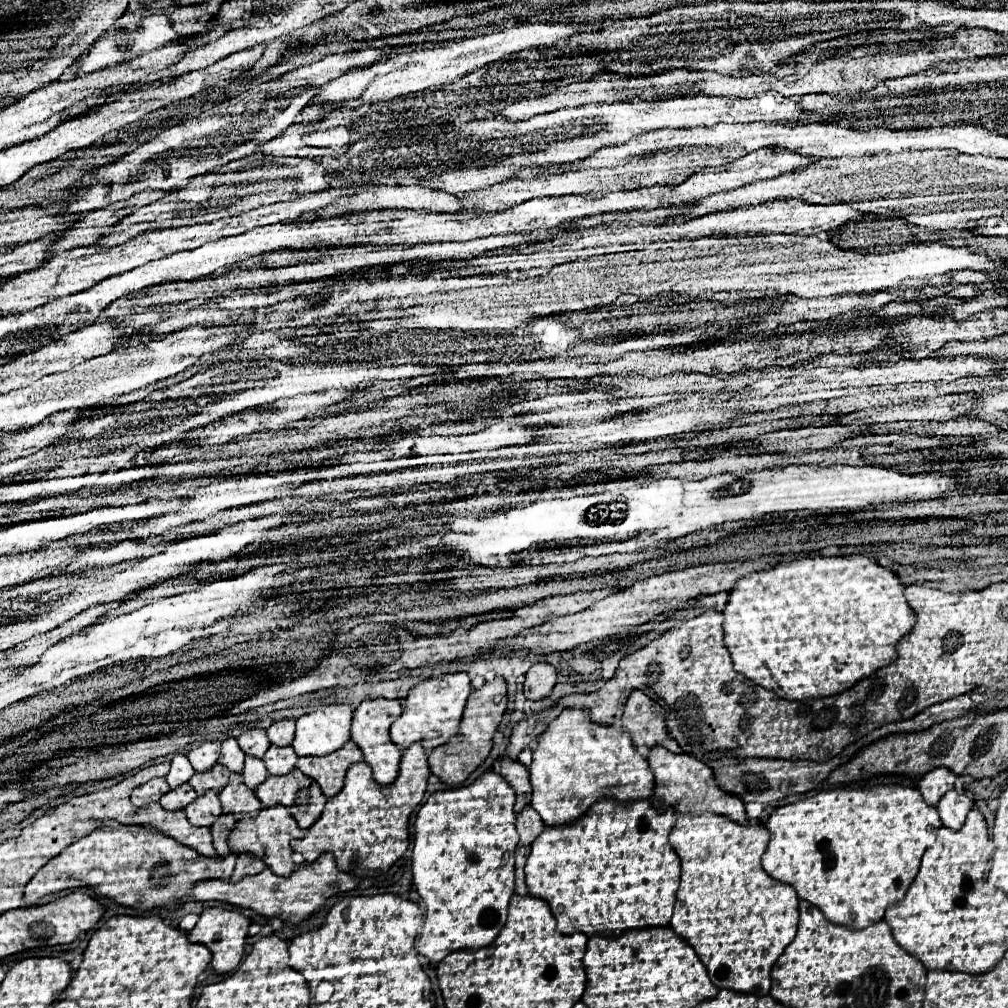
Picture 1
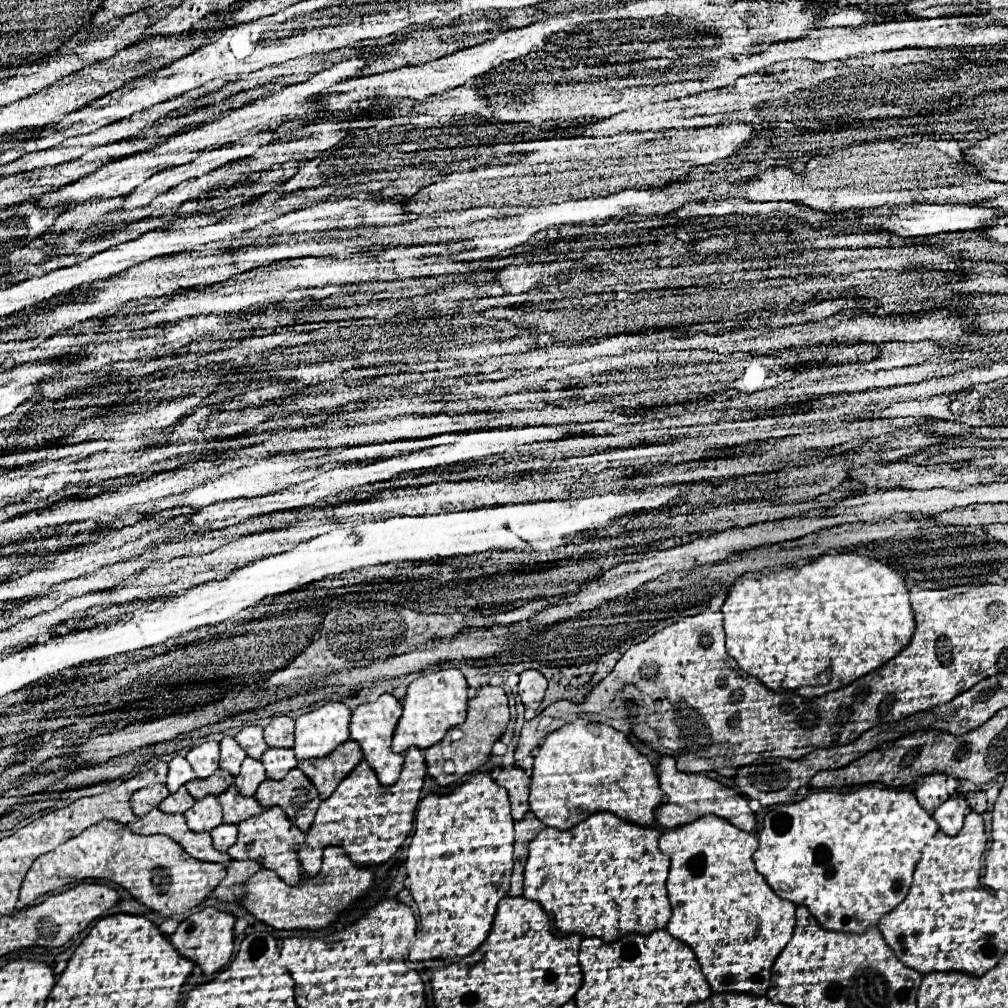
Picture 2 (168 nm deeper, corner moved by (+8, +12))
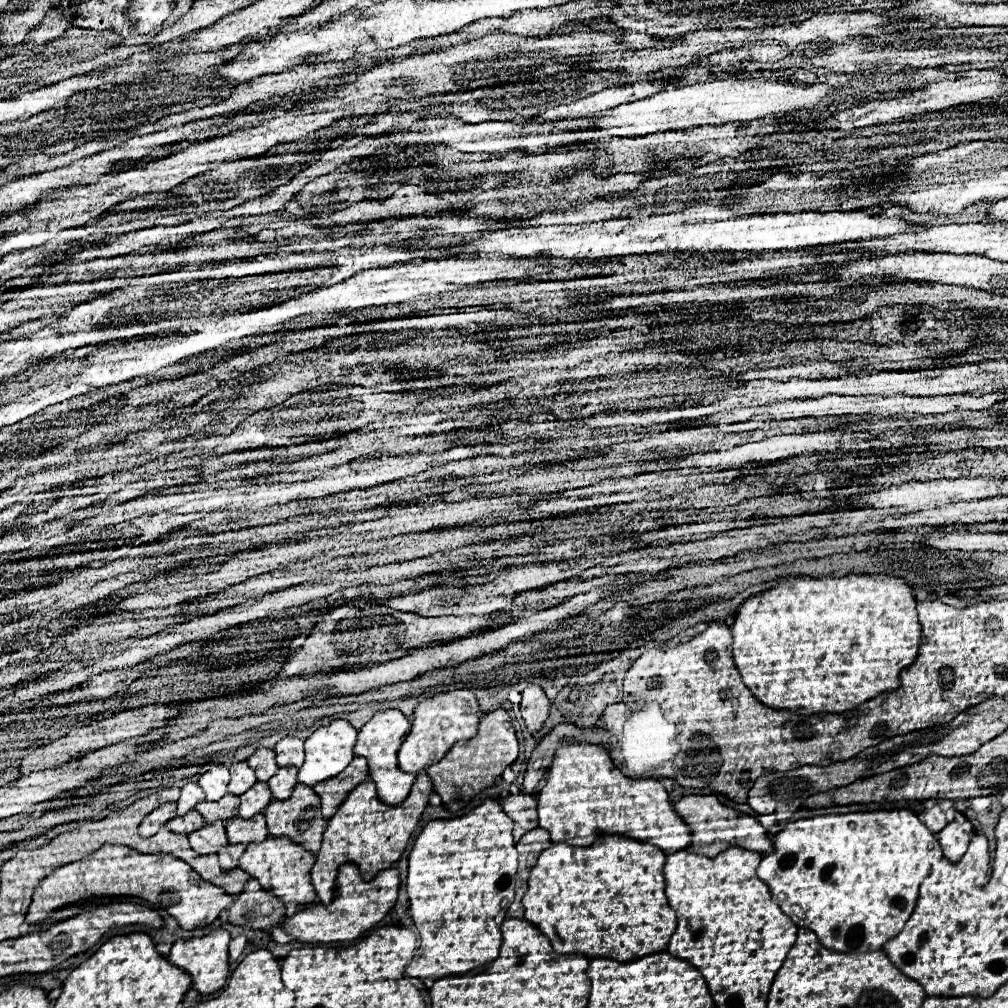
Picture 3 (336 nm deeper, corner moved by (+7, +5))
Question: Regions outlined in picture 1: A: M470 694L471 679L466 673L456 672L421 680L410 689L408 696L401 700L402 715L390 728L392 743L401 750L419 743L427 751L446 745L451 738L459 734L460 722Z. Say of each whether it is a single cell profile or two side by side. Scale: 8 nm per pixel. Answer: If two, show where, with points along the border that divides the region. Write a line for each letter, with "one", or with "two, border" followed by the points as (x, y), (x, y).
A: one

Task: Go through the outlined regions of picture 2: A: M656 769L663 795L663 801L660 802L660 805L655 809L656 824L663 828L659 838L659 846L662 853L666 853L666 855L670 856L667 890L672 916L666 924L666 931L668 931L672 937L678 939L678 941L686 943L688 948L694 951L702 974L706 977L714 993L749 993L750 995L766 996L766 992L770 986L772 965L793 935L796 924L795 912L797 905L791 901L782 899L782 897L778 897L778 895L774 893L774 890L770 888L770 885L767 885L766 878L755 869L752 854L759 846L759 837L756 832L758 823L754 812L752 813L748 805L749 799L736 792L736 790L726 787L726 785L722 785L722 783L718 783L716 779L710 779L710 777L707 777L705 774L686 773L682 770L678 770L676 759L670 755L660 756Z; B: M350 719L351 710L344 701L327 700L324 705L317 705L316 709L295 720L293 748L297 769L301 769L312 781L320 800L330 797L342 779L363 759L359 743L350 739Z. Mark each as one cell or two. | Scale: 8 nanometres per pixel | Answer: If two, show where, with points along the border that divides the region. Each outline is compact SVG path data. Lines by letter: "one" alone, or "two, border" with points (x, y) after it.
A: two, border (663, 828), (675, 827), (702, 814), (712, 813), (746, 831), (755, 831)
B: two, border (349, 739), (338, 744), (326, 755), (297, 760)

